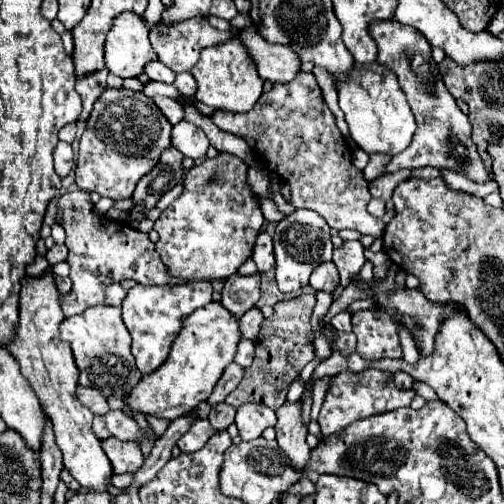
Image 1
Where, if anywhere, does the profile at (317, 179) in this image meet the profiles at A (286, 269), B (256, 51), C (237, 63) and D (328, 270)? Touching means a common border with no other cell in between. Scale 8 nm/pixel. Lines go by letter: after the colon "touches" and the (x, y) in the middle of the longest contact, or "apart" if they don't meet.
A: touches (317, 214)
B: touches (288, 82)
C: touches (241, 112)
D: apart

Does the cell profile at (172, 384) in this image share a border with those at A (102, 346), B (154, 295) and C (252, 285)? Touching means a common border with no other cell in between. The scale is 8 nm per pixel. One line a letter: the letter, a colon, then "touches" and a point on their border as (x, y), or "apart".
A: touches (133, 387)
B: touches (170, 348)
C: touches (228, 310)

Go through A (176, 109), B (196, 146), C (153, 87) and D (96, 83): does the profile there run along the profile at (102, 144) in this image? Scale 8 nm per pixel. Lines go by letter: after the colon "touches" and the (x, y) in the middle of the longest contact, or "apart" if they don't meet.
A: touches (161, 112)
B: touches (170, 135)
C: touches (147, 95)
D: touches (93, 104)

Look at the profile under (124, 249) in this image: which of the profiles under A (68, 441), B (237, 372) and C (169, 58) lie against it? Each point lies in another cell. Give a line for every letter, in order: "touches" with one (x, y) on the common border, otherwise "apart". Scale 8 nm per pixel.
A: touches (61, 306)
B: apart
C: apart

